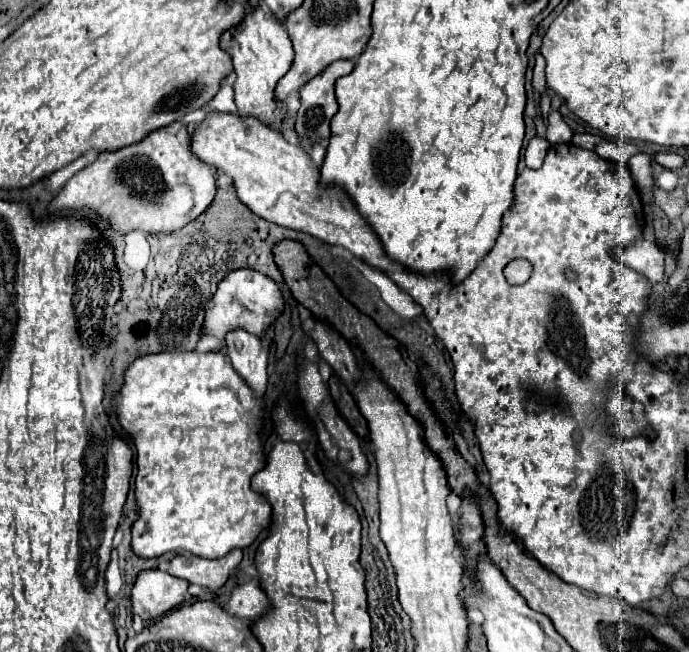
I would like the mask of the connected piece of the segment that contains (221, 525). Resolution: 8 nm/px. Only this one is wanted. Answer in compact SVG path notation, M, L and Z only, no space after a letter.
M171 351L171 353L157 353L157 355L143 355L137 357L123 373L123 385L115 393L111 401L119 425L123 433L129 435L129 439L135 443L135 449L139 451L139 473L137 473L137 487L135 487L135 501L137 501L137 511L139 517L131 525L131 549L137 557L149 559L149 557L159 557L163 553L191 553L197 557L207 557L207 559L217 559L227 555L231 549L247 547L255 541L261 529L269 525L271 519L271 505L263 501L263 497L255 495L251 489L251 477L265 465L263 457L263 443L257 437L257 431L261 427L261 417L263 417L263 401L255 399L251 389L245 385L245 381L235 373L231 361L227 355L221 351L215 353L197 353L197 351Z

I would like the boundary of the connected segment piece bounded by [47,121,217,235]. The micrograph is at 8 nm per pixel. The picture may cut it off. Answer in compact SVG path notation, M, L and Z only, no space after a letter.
M171 123L163 129L151 133L151 137L129 145L127 149L117 149L115 153L101 153L91 165L75 173L59 195L49 203L49 213L61 211L81 211L91 209L101 219L107 221L109 229L119 233L131 231L145 231L149 235L157 233L171 233L175 229L185 227L189 221L199 217L215 197L215 173L209 165L199 161L189 149L189 131L183 123Z

